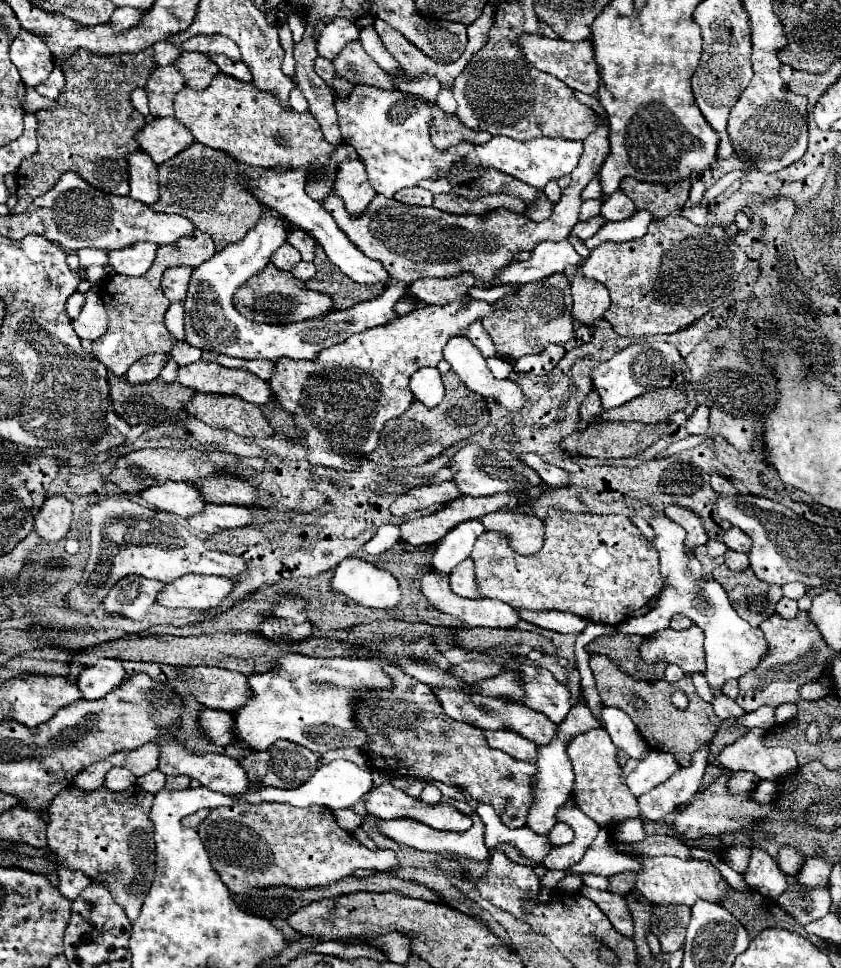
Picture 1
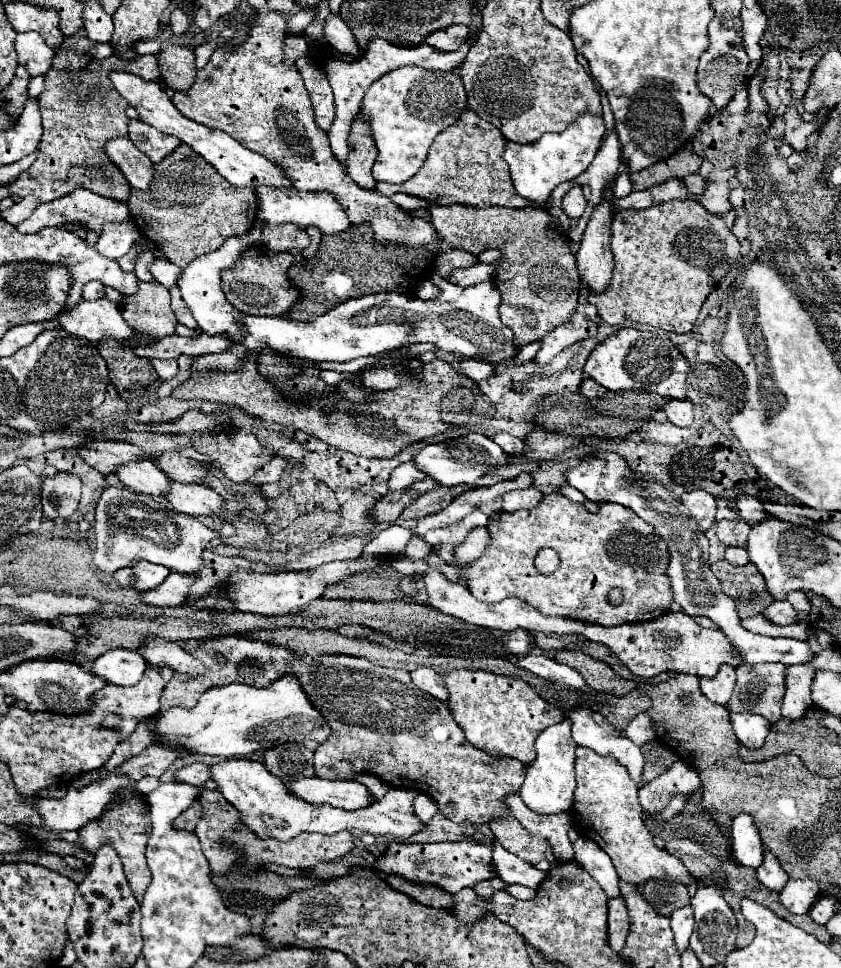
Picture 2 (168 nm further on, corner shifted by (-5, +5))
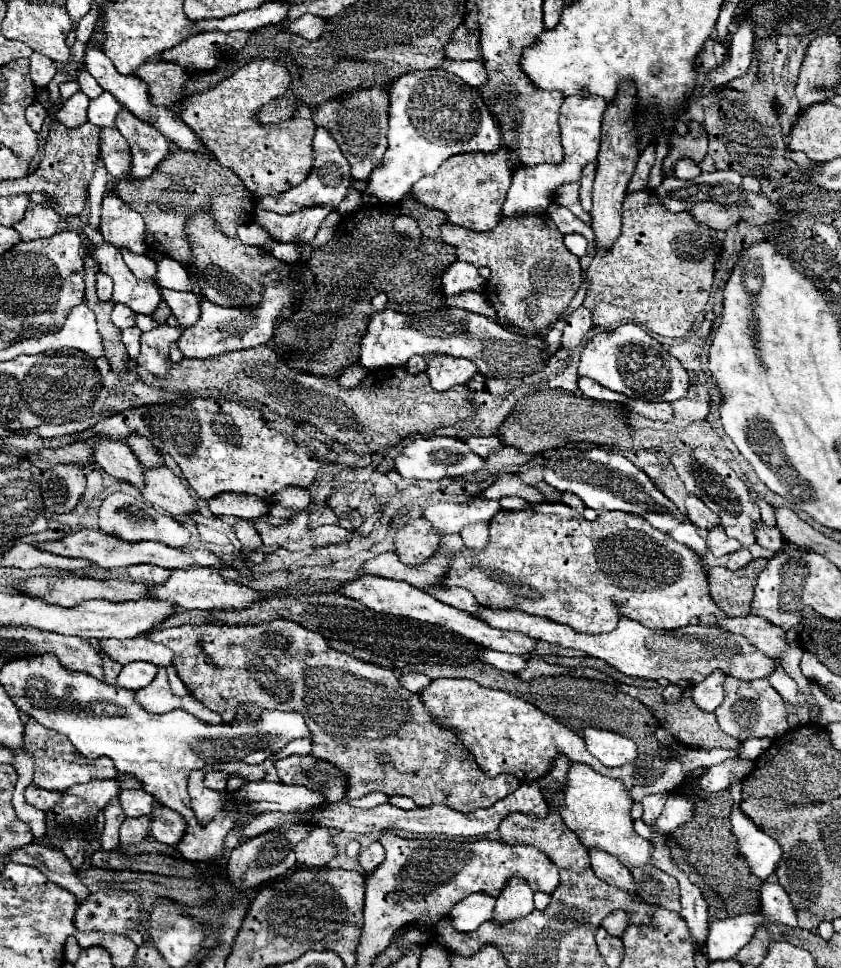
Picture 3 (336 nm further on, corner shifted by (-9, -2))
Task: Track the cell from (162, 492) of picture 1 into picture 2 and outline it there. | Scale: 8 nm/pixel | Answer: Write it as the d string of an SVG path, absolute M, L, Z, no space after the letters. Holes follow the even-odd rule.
M138 461L118 467L120 481L136 493L166 497L170 493L170 479L152 461Z

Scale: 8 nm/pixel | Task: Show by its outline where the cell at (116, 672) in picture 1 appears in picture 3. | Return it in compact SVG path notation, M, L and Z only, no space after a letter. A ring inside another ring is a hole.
M132 662L126 664L118 676L118 686L126 688L126 690L140 690L144 686L148 686L154 676L158 672L158 666L148 664L148 662Z

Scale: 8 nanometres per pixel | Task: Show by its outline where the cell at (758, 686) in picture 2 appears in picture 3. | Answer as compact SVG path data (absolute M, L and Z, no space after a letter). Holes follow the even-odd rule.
M726 678L724 680L724 702L718 706L718 710L714 712L718 716L718 724L720 728L744 742L748 738L778 738L784 732L788 732L788 720L786 720L786 710L784 710L784 702L782 696L778 692L774 692L774 688L768 684L766 678L762 680L736 680L736 678Z

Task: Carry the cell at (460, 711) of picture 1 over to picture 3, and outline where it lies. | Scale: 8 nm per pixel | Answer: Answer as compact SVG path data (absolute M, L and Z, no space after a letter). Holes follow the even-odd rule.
M402 674L398 680L400 680L400 686L404 686L410 692L422 692L430 682L430 678L424 674Z

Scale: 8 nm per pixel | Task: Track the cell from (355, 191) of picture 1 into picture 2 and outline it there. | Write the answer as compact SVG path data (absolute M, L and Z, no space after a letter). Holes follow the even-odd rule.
M358 115L358 119L354 121L354 131L350 133L350 155L348 155L348 173L358 187L362 189L376 187L376 181L370 173L374 161L376 161L374 139L370 135L366 119Z

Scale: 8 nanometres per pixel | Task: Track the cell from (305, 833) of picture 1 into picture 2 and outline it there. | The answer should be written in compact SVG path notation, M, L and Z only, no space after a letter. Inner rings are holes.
M202 791L200 797L204 815L198 823L198 827L194 829L194 833L198 835L200 843L202 843L202 851L206 855L206 859L210 861L210 867L214 873L218 875L226 875L230 871L238 871L244 875L254 875L264 871L264 865L268 863L276 863L276 865L284 865L290 869L310 869L316 867L318 863L330 863L330 861L338 861L344 855L348 855L354 847L356 847L356 837L350 831L340 831L334 835L322 835L322 833L300 833L296 837L292 837L290 841L276 841L276 839L260 839L258 835L254 835L246 823L242 823L236 807L232 807L232 803L228 803L220 791Z

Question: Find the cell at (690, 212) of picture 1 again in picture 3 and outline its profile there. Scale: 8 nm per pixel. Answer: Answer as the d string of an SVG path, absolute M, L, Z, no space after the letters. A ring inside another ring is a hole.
M682 158L682 162L678 162L672 168L672 174L676 178L680 178L680 180L692 180L692 178L696 178L700 174L700 168L694 162L690 162L688 158Z

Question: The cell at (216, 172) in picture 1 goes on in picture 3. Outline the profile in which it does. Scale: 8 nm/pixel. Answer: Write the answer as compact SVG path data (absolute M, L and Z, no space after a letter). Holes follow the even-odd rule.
M174 150L170 152L150 174L140 180L126 180L116 184L116 194L136 210L146 224L146 246L152 252L166 254L180 264L190 264L190 246L186 242L184 222L186 218L198 210L198 206L210 204L214 220L222 228L222 232L230 238L236 238L236 230L242 222L250 222L254 216L254 202L250 200L250 192L238 186L238 178L230 174L230 170L222 168L210 152L190 152L190 150Z

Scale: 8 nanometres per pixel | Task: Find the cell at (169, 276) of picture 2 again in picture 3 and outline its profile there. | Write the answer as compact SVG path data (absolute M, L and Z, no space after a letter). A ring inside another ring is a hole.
M118 248L126 266L132 270L132 274L136 274L138 278L154 278L154 262L148 256L142 254L134 254L128 248Z

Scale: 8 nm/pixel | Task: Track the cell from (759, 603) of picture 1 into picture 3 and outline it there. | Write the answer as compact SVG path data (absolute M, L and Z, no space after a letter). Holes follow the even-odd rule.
M758 558L750 560L736 572L728 568L710 568L708 582L714 602L728 616L746 616L750 612L750 598L754 594L758 574L766 568L766 564L766 558Z

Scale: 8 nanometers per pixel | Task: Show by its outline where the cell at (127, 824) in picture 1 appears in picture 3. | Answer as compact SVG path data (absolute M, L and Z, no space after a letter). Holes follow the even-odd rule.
M140 816L140 818L126 818L120 826L120 840L124 844L138 844L146 838L150 832L150 818Z

